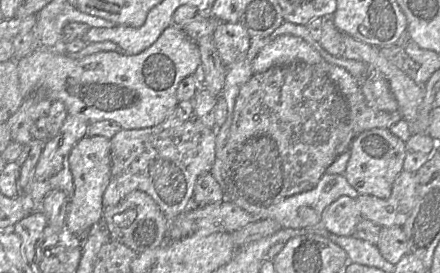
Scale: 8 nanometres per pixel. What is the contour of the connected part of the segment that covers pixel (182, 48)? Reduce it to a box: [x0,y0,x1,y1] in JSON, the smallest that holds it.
[16,24,201,130]

